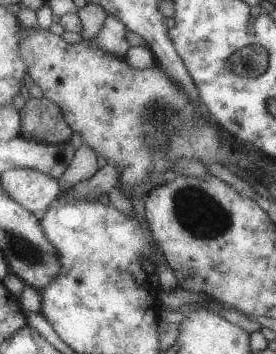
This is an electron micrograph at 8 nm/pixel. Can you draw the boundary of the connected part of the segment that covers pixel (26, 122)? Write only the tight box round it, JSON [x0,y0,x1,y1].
[21,97,73,144]

